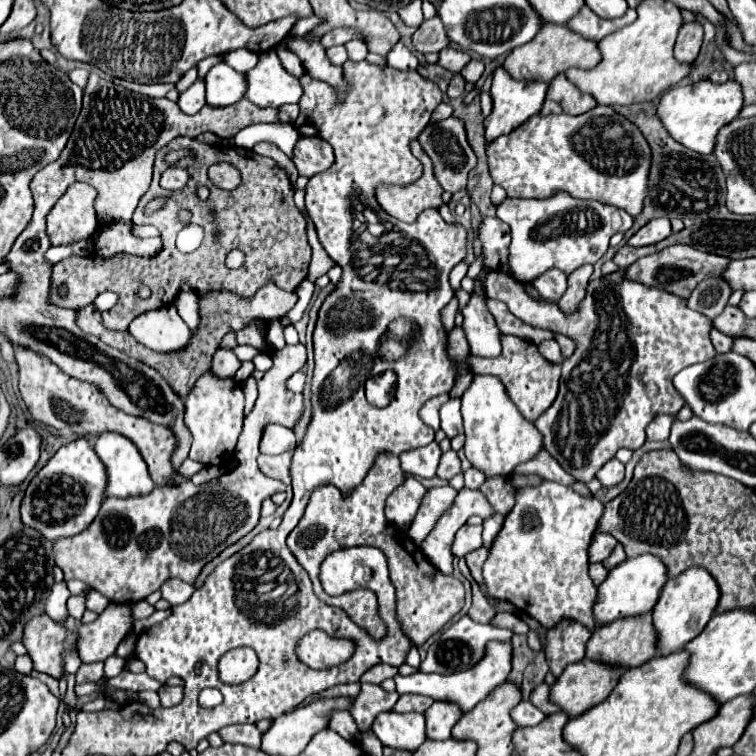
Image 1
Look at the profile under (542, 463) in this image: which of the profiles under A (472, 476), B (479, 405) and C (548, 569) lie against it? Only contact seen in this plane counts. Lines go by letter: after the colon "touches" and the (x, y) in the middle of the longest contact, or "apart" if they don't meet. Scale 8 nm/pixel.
A: apart
B: touches (526, 460)
C: touches (556, 481)

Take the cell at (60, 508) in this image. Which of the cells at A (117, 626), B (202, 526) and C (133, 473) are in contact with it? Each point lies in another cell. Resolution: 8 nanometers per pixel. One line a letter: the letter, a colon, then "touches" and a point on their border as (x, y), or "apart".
A: apart
B: touches (86, 527)
C: touches (103, 467)

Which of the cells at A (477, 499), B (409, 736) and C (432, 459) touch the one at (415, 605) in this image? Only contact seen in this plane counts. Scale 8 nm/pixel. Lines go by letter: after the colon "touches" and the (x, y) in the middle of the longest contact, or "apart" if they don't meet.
A: touches (432, 564)
B: apart
C: touches (400, 465)

